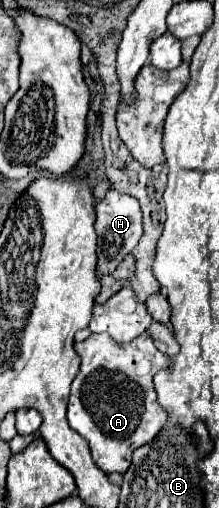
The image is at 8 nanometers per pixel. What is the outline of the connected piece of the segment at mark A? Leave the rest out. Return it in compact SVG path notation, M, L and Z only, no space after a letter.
M100 333L90 335L74 347L76 353L80 353L82 363L76 379L72 381L68 423L90 443L92 459L104 473L124 473L132 463L134 449L154 441L168 419L156 401L152 383L152 377L168 367L168 359L156 349L146 333L126 345L120 345L110 335Z

